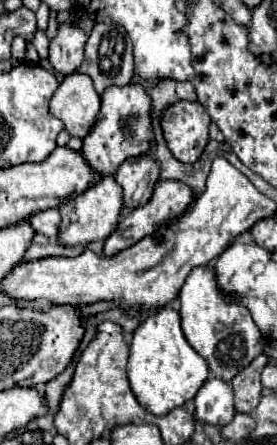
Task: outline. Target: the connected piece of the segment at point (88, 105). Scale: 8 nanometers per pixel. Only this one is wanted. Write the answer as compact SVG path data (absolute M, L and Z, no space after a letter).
M81 73L65 77L49 101L49 113L59 117L71 137L83 139L95 123L101 97L93 89L93 81Z

